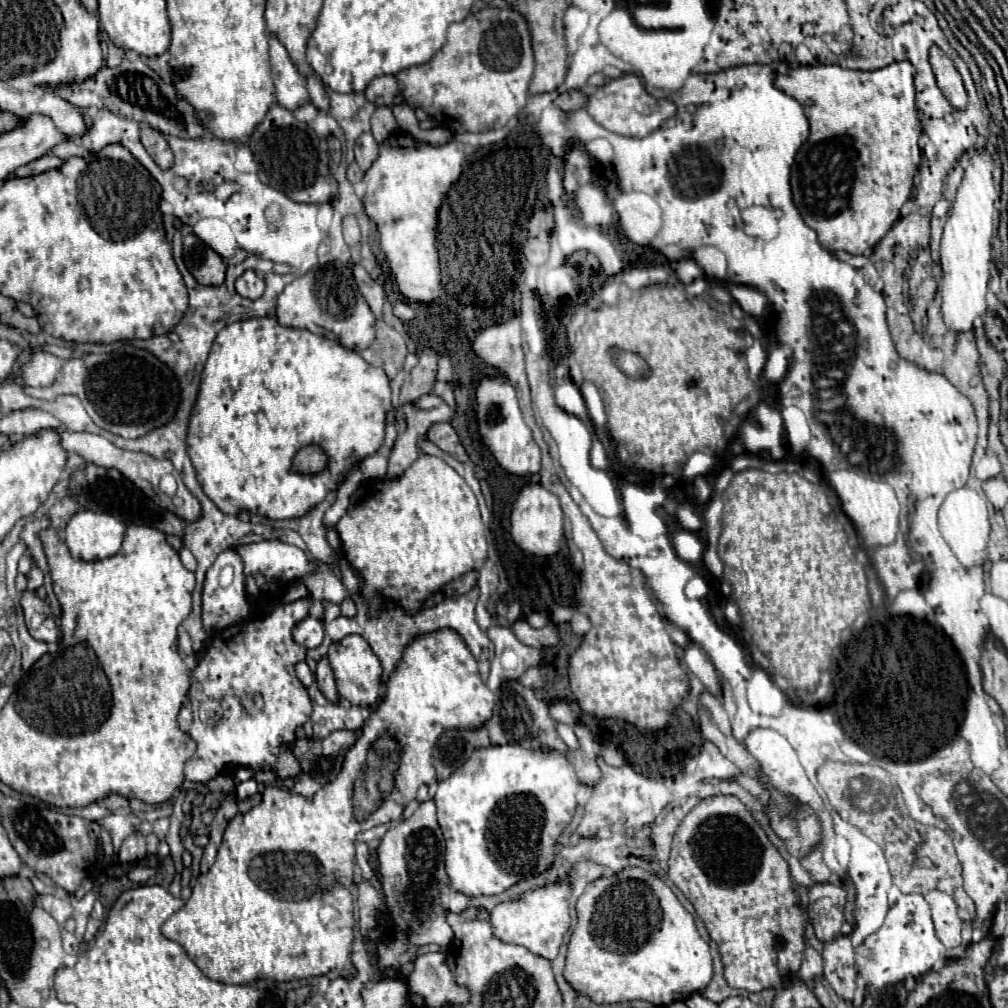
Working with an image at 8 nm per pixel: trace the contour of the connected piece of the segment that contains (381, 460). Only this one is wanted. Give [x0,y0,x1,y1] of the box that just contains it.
[359,423,399,479]

